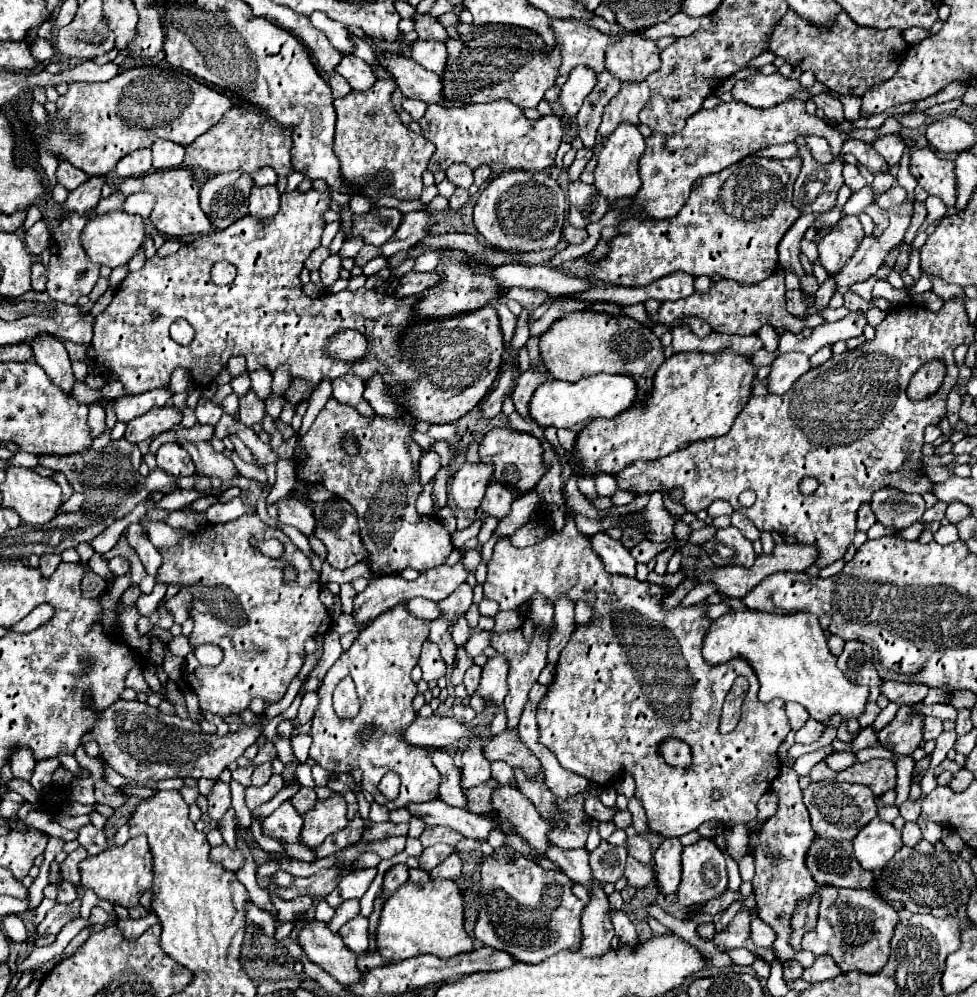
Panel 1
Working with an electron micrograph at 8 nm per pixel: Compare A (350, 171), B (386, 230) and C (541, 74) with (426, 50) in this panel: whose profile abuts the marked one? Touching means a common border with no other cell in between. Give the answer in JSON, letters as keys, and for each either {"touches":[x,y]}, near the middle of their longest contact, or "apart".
{"A":"apart","B":"apart","C":{"touches":[447,58]}}

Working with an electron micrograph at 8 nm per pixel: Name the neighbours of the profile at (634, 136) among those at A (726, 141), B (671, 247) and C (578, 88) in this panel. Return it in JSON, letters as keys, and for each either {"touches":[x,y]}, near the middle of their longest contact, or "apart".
{"A":{"touches":[638,170]},"B":"apart","C":"apart"}

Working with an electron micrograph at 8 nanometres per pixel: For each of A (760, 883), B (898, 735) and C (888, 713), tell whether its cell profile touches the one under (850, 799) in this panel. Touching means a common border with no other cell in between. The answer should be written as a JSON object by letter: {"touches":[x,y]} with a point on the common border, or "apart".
{"A":{"touches":[808,814]},"B":"apart","C":"apart"}

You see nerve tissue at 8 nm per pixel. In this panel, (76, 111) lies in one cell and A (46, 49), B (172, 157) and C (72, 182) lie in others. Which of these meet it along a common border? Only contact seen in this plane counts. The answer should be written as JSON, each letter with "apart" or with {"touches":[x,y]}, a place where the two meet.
{"A":"apart","B":{"touches":[167,139]},"C":{"touches":[75,166]}}

